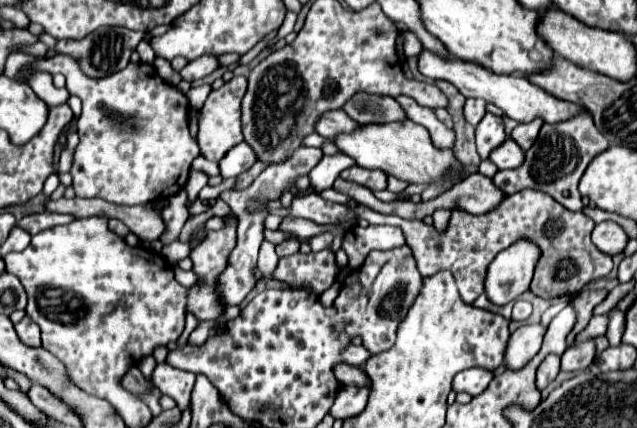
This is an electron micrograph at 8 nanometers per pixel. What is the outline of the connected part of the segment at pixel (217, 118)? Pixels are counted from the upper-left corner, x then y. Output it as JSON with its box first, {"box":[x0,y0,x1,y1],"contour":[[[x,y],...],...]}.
{"box":[198,77,246,163],"contour":[[[234,77],[232,81],[224,83],[220,89],[208,95],[202,107],[200,129],[198,129],[198,145],[204,159],[218,163],[232,147],[244,141],[242,129],[240,129],[240,103],[244,93],[246,93],[246,77]]]}

